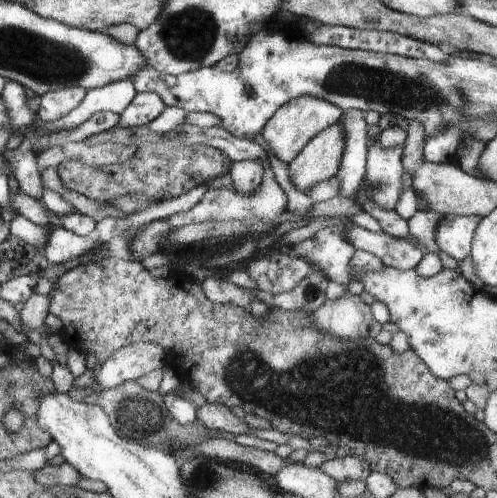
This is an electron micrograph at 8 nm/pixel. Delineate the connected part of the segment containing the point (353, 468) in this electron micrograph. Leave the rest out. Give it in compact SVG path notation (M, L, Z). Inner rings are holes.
M331 454L329 459L317 469L335 482L365 481L370 474L369 466L361 458L354 455L337 458Z

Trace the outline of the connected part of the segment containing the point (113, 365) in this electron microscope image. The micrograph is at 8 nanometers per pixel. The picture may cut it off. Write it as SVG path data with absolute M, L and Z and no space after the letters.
M145 342L123 345L101 363L96 385L101 390L111 389L123 382L135 381L147 372L162 368L166 354L160 347Z

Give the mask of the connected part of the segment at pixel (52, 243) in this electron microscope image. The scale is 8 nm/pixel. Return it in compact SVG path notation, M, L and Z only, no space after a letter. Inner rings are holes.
M60 227L51 228L43 252L50 264L57 265L103 247L104 245L99 240L91 240L85 235L78 236Z

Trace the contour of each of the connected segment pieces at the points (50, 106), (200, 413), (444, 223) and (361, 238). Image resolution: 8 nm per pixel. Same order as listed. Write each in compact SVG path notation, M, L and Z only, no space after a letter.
M77 86L48 91L40 96L41 102L36 116L41 122L55 121L76 108L84 100L86 92L87 90Z
M209 403L196 408L196 420L206 428L218 429L233 435L244 434L248 426L224 405Z
M445 215L436 229L435 241L441 252L463 260L470 255L471 240L480 217L474 215Z
M352 226L346 239L356 250L372 253L384 266L399 271L413 269L423 257L423 252L406 238L393 238L382 231L377 233Z

